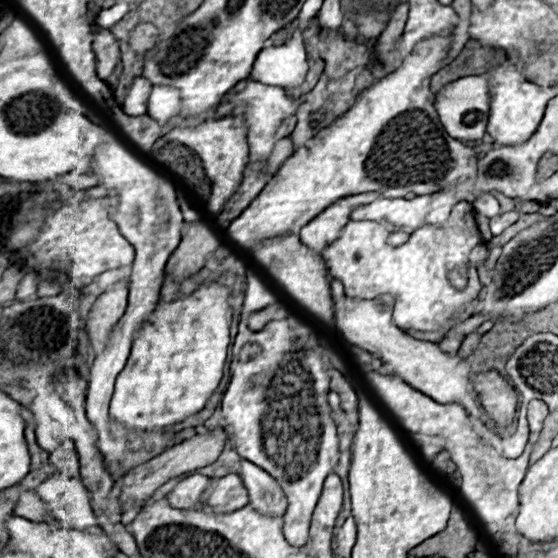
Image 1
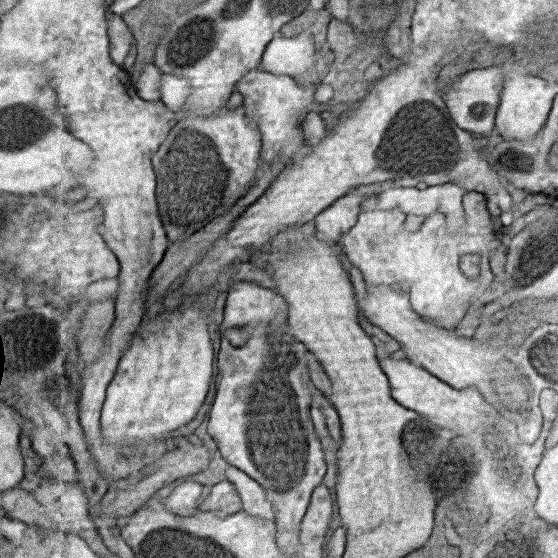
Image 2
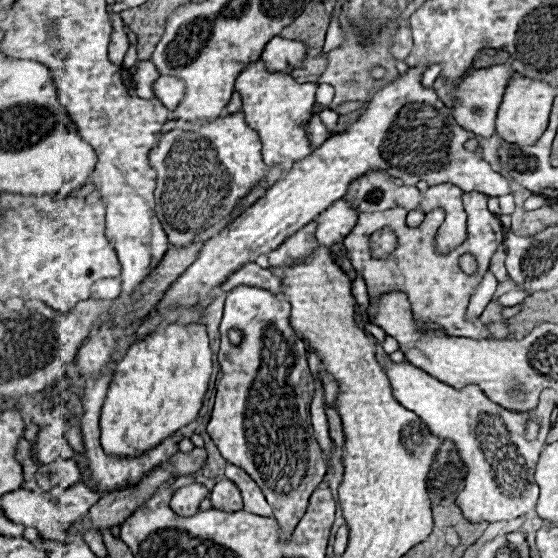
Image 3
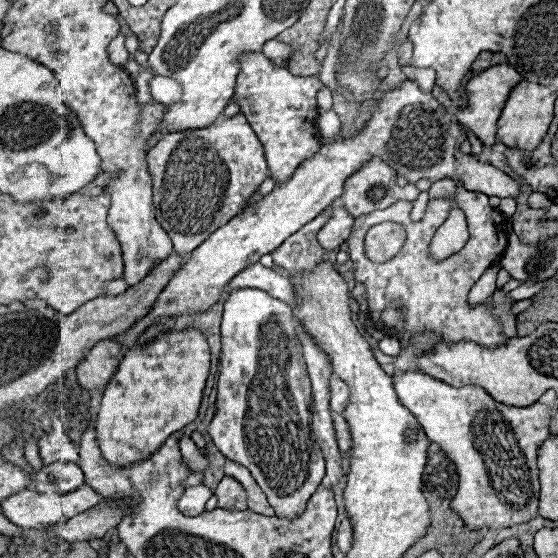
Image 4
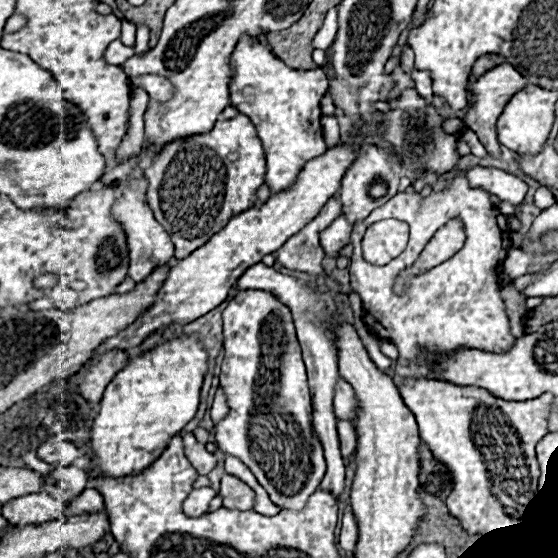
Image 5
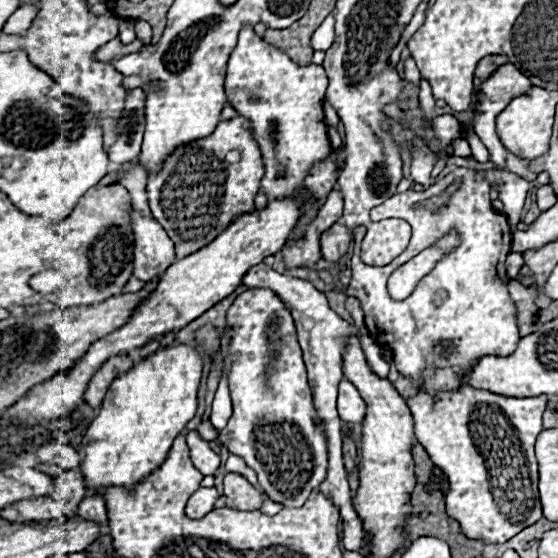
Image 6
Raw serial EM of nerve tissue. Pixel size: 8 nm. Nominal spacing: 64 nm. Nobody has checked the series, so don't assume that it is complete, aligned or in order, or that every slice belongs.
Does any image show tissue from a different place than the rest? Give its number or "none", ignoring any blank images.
none

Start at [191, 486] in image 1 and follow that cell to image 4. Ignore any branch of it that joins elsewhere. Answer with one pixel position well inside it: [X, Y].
[193, 504]

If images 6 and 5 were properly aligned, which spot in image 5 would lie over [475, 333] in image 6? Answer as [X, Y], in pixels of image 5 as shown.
[475, 333]

